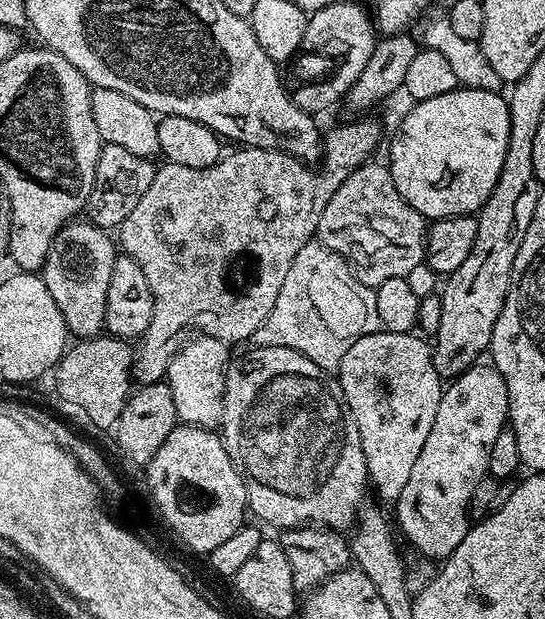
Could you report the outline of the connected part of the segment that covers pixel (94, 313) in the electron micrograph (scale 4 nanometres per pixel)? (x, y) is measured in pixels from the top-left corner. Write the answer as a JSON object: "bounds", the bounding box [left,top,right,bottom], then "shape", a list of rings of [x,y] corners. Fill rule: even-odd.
{"bounds":[39,220,119,340],"shape":[[[88,220],[68,222],[55,236],[47,252],[45,265],[39,271],[41,278],[47,284],[47,292],[51,292],[51,297],[55,299],[59,312],[63,312],[63,320],[67,324],[70,335],[77,340],[98,337],[105,330],[107,284],[111,284],[111,268],[115,268],[115,260],[119,257],[118,247],[114,239],[112,242],[109,237],[110,235],[100,226]]]}

